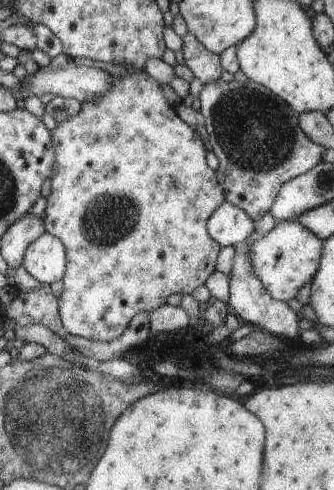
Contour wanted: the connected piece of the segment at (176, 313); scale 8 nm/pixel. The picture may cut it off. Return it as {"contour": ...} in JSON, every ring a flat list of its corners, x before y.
{"contour":[[164,304,162,307,149,312,148,325,153,336,157,333,178,333,186,329,193,319,182,309,182,306]]}

